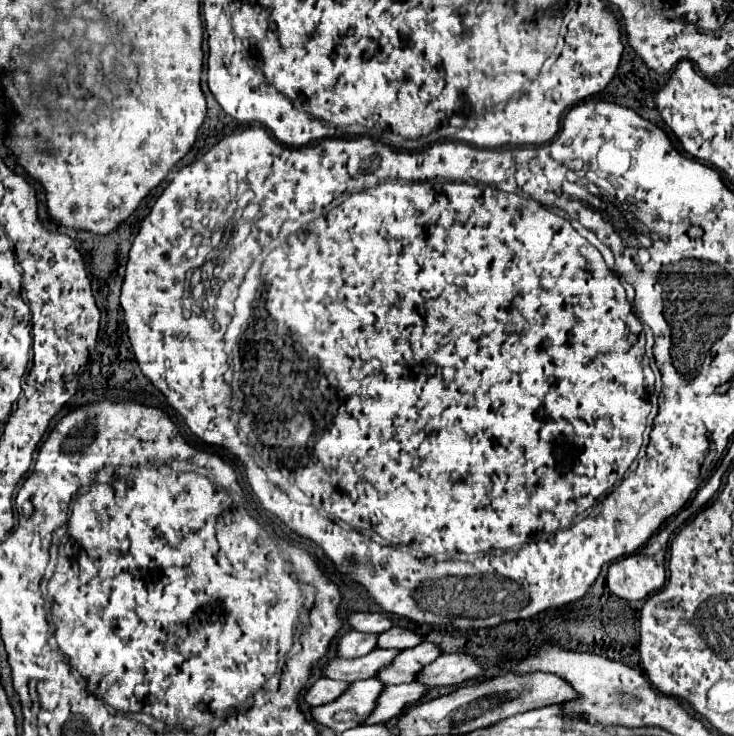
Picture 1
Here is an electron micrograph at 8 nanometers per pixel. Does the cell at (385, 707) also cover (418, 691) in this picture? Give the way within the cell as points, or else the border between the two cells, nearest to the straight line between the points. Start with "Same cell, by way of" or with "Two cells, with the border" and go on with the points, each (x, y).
Same cell, by way of (401, 698)

